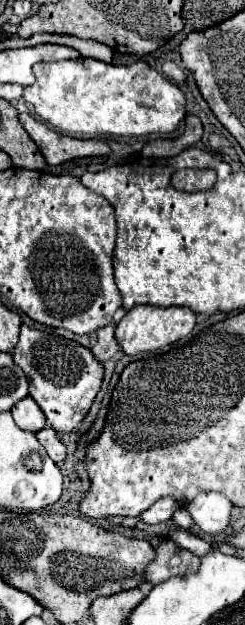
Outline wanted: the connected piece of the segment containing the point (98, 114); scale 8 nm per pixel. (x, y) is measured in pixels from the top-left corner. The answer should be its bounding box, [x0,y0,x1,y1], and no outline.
[24,59,186,137]

